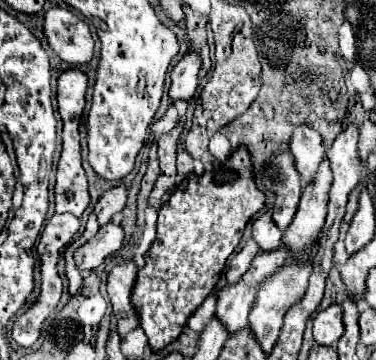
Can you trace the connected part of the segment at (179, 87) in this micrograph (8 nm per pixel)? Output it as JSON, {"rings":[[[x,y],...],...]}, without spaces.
{"rings":[[[187,52],[183,60],[171,72],[171,86],[169,98],[171,102],[177,100],[191,100],[197,92],[197,72],[201,68],[201,56],[197,52]]]}

